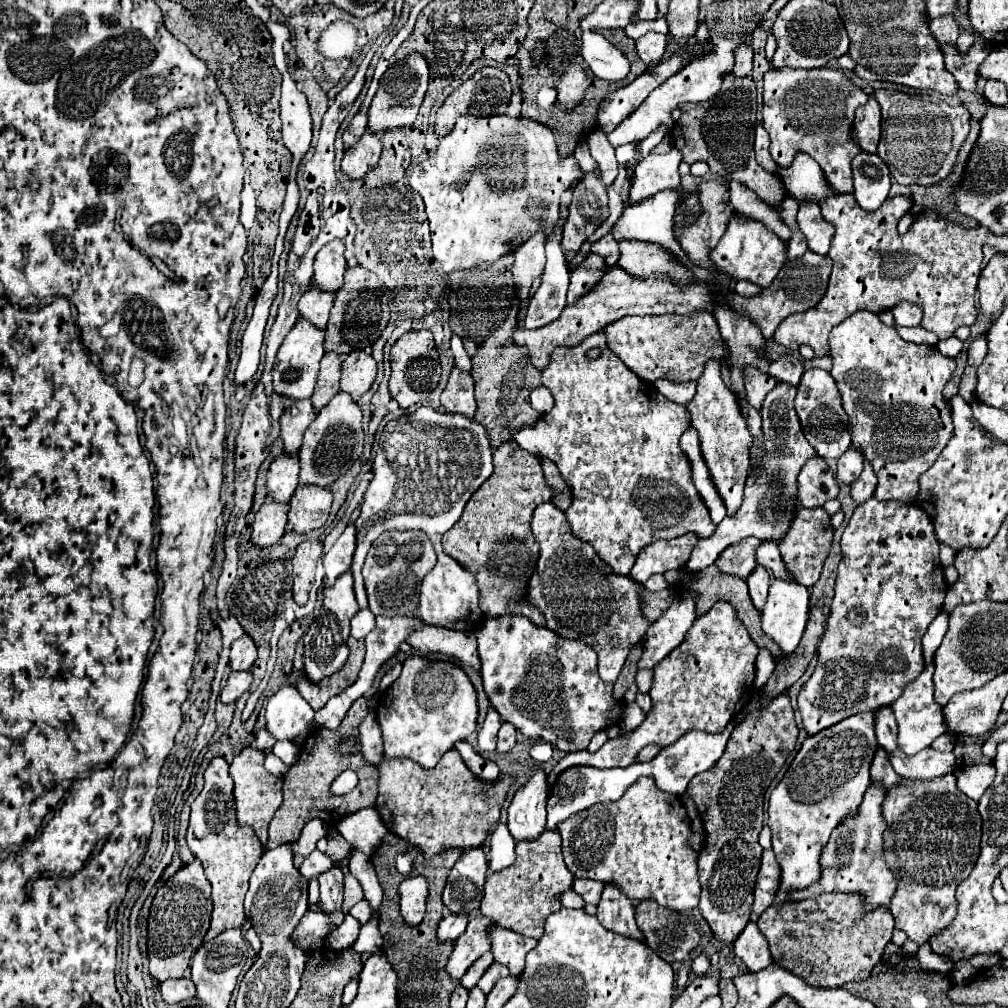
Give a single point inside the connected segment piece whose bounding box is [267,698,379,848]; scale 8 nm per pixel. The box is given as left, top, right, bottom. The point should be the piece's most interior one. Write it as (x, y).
(307, 794)

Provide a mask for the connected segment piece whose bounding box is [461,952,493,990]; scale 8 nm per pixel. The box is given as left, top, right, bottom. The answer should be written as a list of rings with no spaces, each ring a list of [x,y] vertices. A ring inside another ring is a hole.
[[[491,952],[483,954],[483,958],[479,958],[479,960],[475,960],[475,962],[471,964],[471,968],[467,970],[467,974],[461,978],[461,984],[463,984],[467,990],[471,990],[473,986],[477,986],[479,978],[483,976],[483,972],[485,972],[491,964],[493,964],[493,954],[491,954]]]

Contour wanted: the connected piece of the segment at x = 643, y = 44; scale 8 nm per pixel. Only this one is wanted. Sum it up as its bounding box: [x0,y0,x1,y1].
[637,32,667,64]

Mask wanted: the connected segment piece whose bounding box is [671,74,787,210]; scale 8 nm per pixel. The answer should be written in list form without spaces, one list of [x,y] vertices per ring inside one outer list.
[[[729,74],[723,80],[723,88],[719,90],[719,94],[715,94],[715,98],[699,104],[681,106],[683,116],[675,122],[675,128],[671,130],[671,142],[683,154],[683,162],[693,164],[697,160],[703,160],[709,164],[709,170],[713,174],[751,186],[751,190],[757,192],[763,202],[781,210],[783,200],[787,198],[787,188],[777,174],[771,174],[757,164],[753,152],[757,120],[755,96],[757,90],[751,78],[735,78],[733,74]]]

